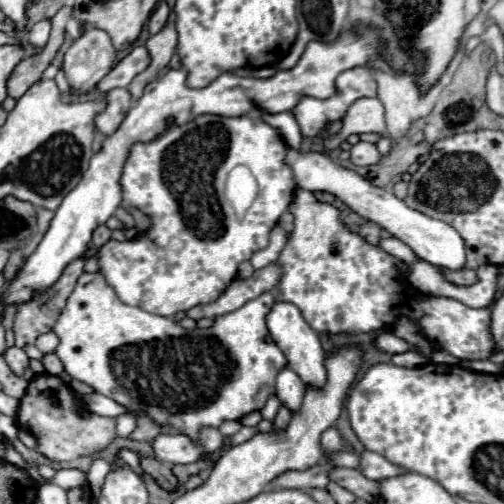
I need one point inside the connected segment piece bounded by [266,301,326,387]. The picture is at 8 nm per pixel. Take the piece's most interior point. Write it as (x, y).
(299, 342)

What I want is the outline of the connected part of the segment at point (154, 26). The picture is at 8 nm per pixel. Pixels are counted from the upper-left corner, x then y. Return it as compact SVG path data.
M160 1L158 7L154 9L150 21L148 21L148 31L150 31L150 35L158 33L158 31L164 27L164 23L166 23L166 19L168 19L168 13L170 13L170 7L166 5L166 1Z

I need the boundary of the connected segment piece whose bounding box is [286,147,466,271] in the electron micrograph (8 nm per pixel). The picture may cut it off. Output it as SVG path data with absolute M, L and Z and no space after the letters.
M286 147L286 165L292 169L294 181L300 189L332 193L336 199L340 199L344 205L348 205L354 213L358 213L366 221L374 221L376 225L386 229L392 237L404 241L420 259L424 259L432 265L454 269L454 271L464 267L464 263L466 263L464 241L458 235L458 231L454 231L454 227L450 227L444 221L426 217L416 209L410 209L394 193L390 193L382 187L376 187L366 177L358 175L356 171L338 165L328 153L324 153L324 151L306 151L306 153L302 153L300 149Z

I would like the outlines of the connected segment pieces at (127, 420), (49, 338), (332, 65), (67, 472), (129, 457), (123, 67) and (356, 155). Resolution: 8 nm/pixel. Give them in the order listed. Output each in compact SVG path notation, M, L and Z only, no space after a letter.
M132 415L116 417L116 433L118 437L128 437L136 429L136 419Z
M50 331L50 333L44 333L44 335L40 335L38 339L36 339L36 343L34 343L42 353L54 353L54 349L58 347L58 337Z
M356 25L346 27L340 31L336 41L322 43L322 41L310 41L306 45L304 55L292 69L278 69L270 79L254 79L254 77L238 77L234 73L222 73L218 79L214 79L204 89L190 89L186 85L186 73L184 69L170 69L166 75L154 79L150 85L146 85L142 97L136 101L136 105L126 113L122 125L110 135L102 139L100 153L94 153L90 159L90 167L82 175L80 183L64 197L62 205L56 209L56 215L36 247L36 251L28 257L24 269L10 281L8 291L2 295L4 303L26 303L36 293L42 293L46 287L58 281L64 267L78 259L92 241L92 231L106 223L116 207L120 205L120 173L128 159L130 147L134 143L150 143L158 135L162 135L170 125L178 127L182 123L194 121L198 115L210 113L210 115L222 115L222 117L238 117L248 115L252 111L262 113L282 113L292 111L298 105L298 99L302 97L316 97L316 99L328 99L336 93L336 77L342 71L348 71L352 67L372 67L384 73L396 73L388 59L384 59L386 43L380 37L380 29L372 25Z
M62 469L52 477L52 483L68 491L72 487L82 487L86 483L86 475L76 469Z
M122 449L122 451L120 451L120 459L122 459L134 473L138 473L138 475L144 479L144 471L142 471L142 467L140 467L140 459L138 459L136 453L132 453L132 451L128 451L128 449Z
M134 47L100 83L98 83L98 89L100 93L106 93L114 87L128 87L130 81L146 71L146 67L150 65L150 53L146 51L146 47Z
M358 141L352 151L350 151L350 161L354 165L376 165L380 161L380 153L376 149L374 143L364 143L364 141Z

